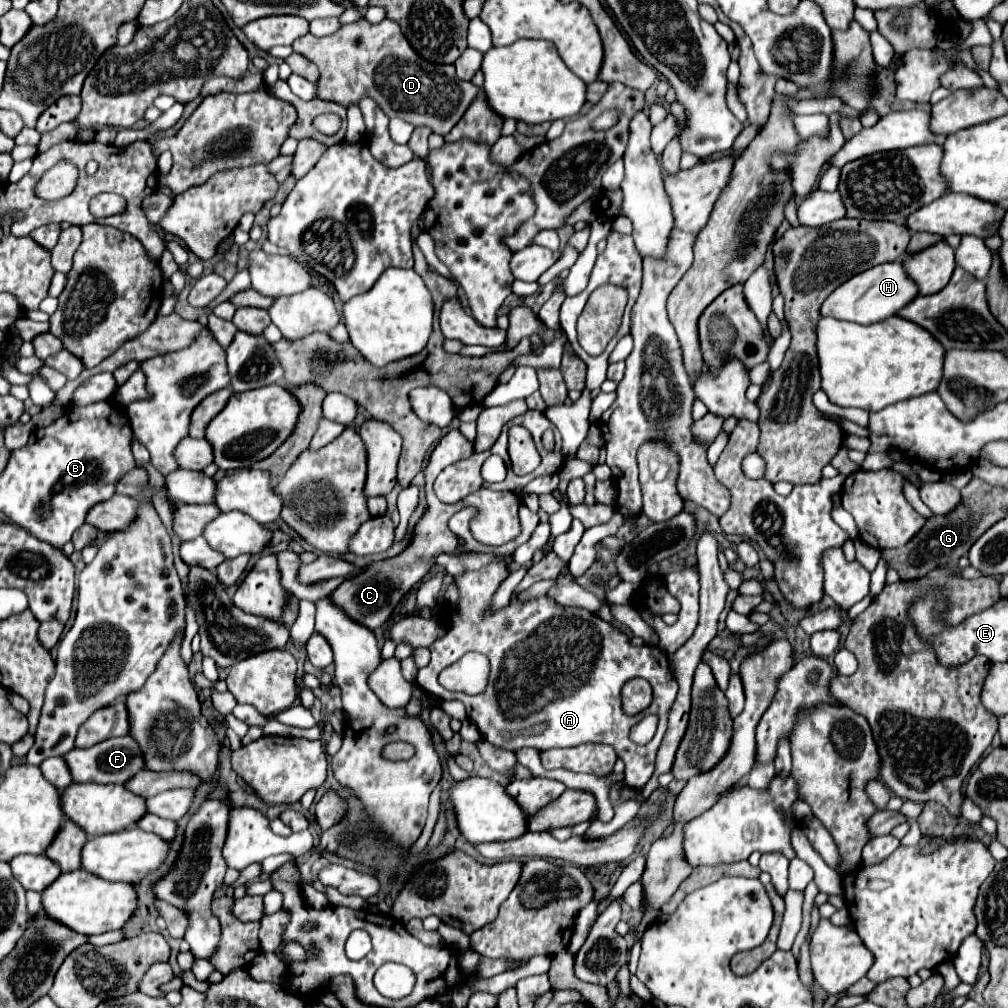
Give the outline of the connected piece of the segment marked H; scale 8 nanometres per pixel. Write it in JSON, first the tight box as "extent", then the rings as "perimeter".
{"extent":[820,261,918,325],"perimeter":[[[898,261],[882,263],[882,265],[870,267],[868,271],[862,271],[850,277],[846,283],[834,289],[834,293],[822,303],[820,313],[822,317],[830,315],[834,319],[870,325],[870,323],[878,323],[878,321],[884,321],[886,317],[896,315],[906,303],[910,303],[910,299],[914,299],[914,295],[918,295],[918,287],[906,275],[902,263]]]}

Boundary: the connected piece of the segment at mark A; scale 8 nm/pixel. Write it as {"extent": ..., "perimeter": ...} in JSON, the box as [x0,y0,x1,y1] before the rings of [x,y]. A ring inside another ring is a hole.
{"extent":[416,505,678,789],"perimeter":[[[522,505],[520,507],[520,527],[522,527],[520,535],[514,537],[512,541],[500,545],[500,547],[488,547],[488,545],[478,543],[472,537],[468,523],[470,523],[470,507],[460,509],[450,519],[450,531],[462,541],[460,553],[492,553],[496,557],[496,561],[492,561],[492,563],[488,563],[488,565],[484,565],[484,567],[480,567],[476,571],[464,571],[460,575],[454,575],[454,585],[458,587],[458,595],[460,597],[458,597],[456,605],[450,605],[446,611],[438,613],[446,633],[430,645],[432,661],[418,671],[418,677],[416,677],[418,687],[424,693],[440,697],[444,701],[446,699],[460,699],[460,701],[464,701],[466,711],[468,711],[468,719],[480,729],[482,737],[488,743],[504,747],[508,751],[516,751],[520,747],[534,747],[538,751],[546,751],[546,749],[554,749],[554,747],[576,747],[576,745],[582,745],[582,743],[606,743],[606,745],[614,747],[616,755],[620,759],[624,759],[624,763],[626,763],[626,785],[642,789],[648,783],[648,779],[652,777],[652,773],[654,773],[656,751],[658,751],[660,741],[662,741],[664,731],[666,731],[666,711],[672,707],[672,703],[676,699],[676,693],[678,693],[678,683],[676,683],[676,679],[674,679],[674,675],[670,671],[668,655],[662,649],[652,647],[652,645],[634,647],[630,643],[628,635],[624,631],[620,631],[618,627],[614,627],[612,623],[606,623],[598,615],[594,615],[594,613],[590,613],[586,609],[580,609],[580,607],[562,607],[562,605],[554,603],[546,595],[530,599],[530,601],[524,601],[524,603],[518,603],[518,595],[514,593],[506,607],[492,611],[490,609],[492,597],[494,597],[496,589],[502,585],[502,581],[510,575],[510,565],[504,563],[504,559],[512,557],[516,547],[526,543],[532,537],[534,529],[538,525],[538,515],[532,513],[526,505]],[[468,651],[484,653],[490,659],[488,685],[486,685],[486,689],[480,695],[474,695],[474,697],[464,695],[464,693],[446,691],[438,683],[438,673],[444,667],[448,667],[454,661],[458,661]],[[634,677],[642,677],[642,679],[646,679],[652,685],[654,699],[652,699],[650,707],[644,713],[638,713],[636,717],[628,717],[622,711],[620,689],[622,689],[622,685],[626,681],[630,681]],[[650,713],[658,715],[656,735],[652,737],[650,743],[636,745],[630,739],[630,729],[638,721],[642,721],[642,717],[646,717]],[[536,723],[546,723],[548,725],[544,729],[544,733],[540,733],[540,735],[524,735],[524,737],[518,737],[518,739],[504,739],[502,737],[504,731],[524,731],[524,729],[528,729],[528,727],[532,727]]]}

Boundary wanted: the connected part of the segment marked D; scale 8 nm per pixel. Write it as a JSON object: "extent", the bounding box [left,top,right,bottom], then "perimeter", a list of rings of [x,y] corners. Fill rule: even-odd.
{"extent":[292,19,478,135],"perimeter":[[[358,19],[326,37],[306,33],[292,49],[320,67],[320,99],[348,107],[350,103],[360,103],[362,97],[372,97],[388,117],[400,117],[414,127],[426,125],[438,135],[450,133],[478,95],[476,85],[456,77],[454,65],[434,65],[416,55],[398,23],[390,19],[378,25]]]}

